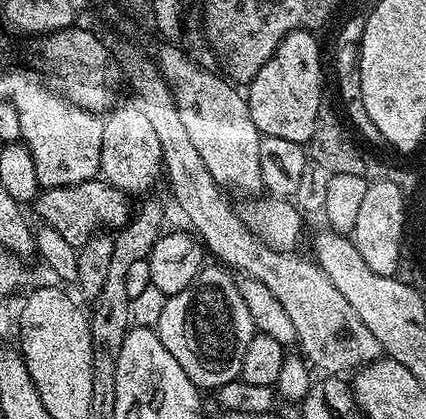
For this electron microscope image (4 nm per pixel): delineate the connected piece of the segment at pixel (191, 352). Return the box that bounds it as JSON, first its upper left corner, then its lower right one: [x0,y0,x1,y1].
[154,266,258,389]

